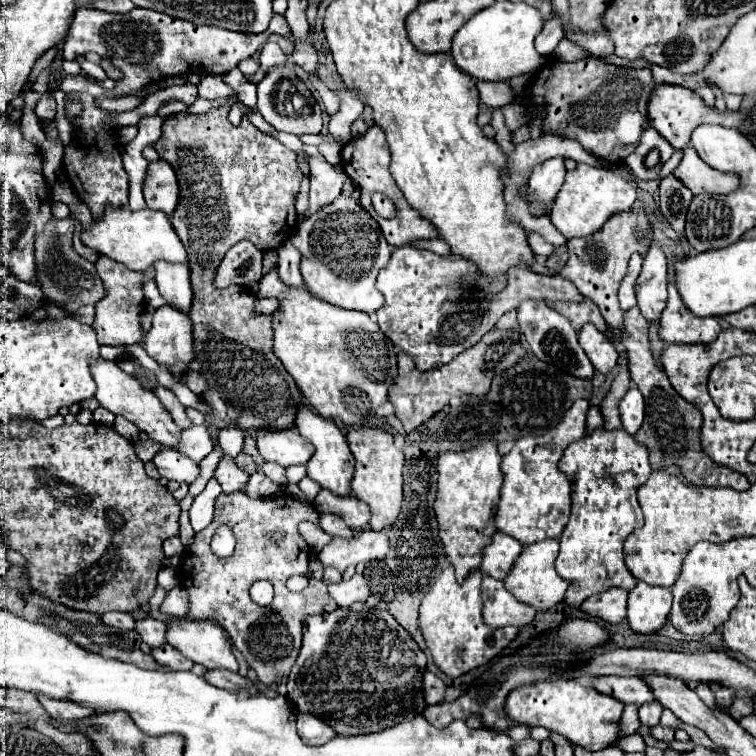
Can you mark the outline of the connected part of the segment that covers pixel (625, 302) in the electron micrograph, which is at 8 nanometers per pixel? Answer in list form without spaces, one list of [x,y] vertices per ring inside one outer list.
[[[636,253],[630,255],[630,261],[628,261],[628,271],[626,271],[626,277],[622,279],[620,283],[620,289],[618,289],[618,299],[620,299],[620,307],[622,309],[630,309],[632,305],[636,305],[636,295],[634,295],[634,283],[636,283]]]

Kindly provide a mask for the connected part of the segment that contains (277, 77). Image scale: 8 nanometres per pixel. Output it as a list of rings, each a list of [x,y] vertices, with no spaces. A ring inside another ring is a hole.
[[[272,69],[266,77],[258,83],[258,103],[256,111],[276,129],[284,133],[304,135],[304,133],[320,133],[322,129],[322,111],[312,97],[310,89],[296,77],[288,75],[284,69]]]

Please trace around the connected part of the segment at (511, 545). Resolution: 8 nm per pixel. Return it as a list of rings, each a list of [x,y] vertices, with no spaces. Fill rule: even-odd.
[[[498,531],[492,537],[492,543],[484,549],[484,561],[480,567],[486,575],[490,575],[494,579],[504,579],[510,573],[510,569],[522,549],[524,549],[524,545],[520,545],[516,539]]]

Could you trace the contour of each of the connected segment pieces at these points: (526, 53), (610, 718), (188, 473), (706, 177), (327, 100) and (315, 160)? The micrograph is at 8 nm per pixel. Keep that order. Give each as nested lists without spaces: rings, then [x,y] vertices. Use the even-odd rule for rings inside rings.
[[[496,1],[464,23],[464,27],[454,35],[450,53],[454,63],[476,79],[506,81],[518,75],[532,75],[546,63],[546,57],[538,55],[534,49],[534,37],[542,31],[542,27],[544,21],[536,5]]]
[[[554,679],[554,681],[536,681],[532,685],[520,685],[510,691],[504,703],[504,711],[516,723],[528,727],[546,727],[554,733],[560,733],[570,743],[586,747],[588,751],[600,751],[616,741],[618,721],[624,705],[604,693],[598,693],[594,687],[582,685],[578,679]]]
[[[160,451],[160,455],[154,457],[154,465],[162,477],[184,481],[188,485],[192,485],[200,477],[198,463],[184,455],[176,455],[176,451]]]
[[[690,145],[684,149],[682,163],[676,167],[674,175],[680,177],[680,181],[688,189],[692,189],[694,195],[730,193],[730,191],[736,191],[740,185],[740,177],[736,173],[722,173],[722,171],[712,169],[698,157],[698,153]]]
[[[309,73],[308,79],[321,96],[327,113],[330,116],[334,115],[340,106],[340,100],[337,95],[331,91],[319,77]]]
[[[310,157],[310,193],[308,193],[308,209],[300,219],[308,219],[318,209],[334,203],[344,185],[344,171],[338,171],[322,157]]]

